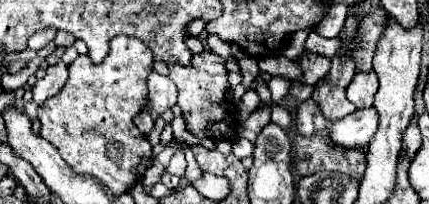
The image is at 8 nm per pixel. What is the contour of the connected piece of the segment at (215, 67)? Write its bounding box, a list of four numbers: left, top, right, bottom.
[169,50,237,140]

